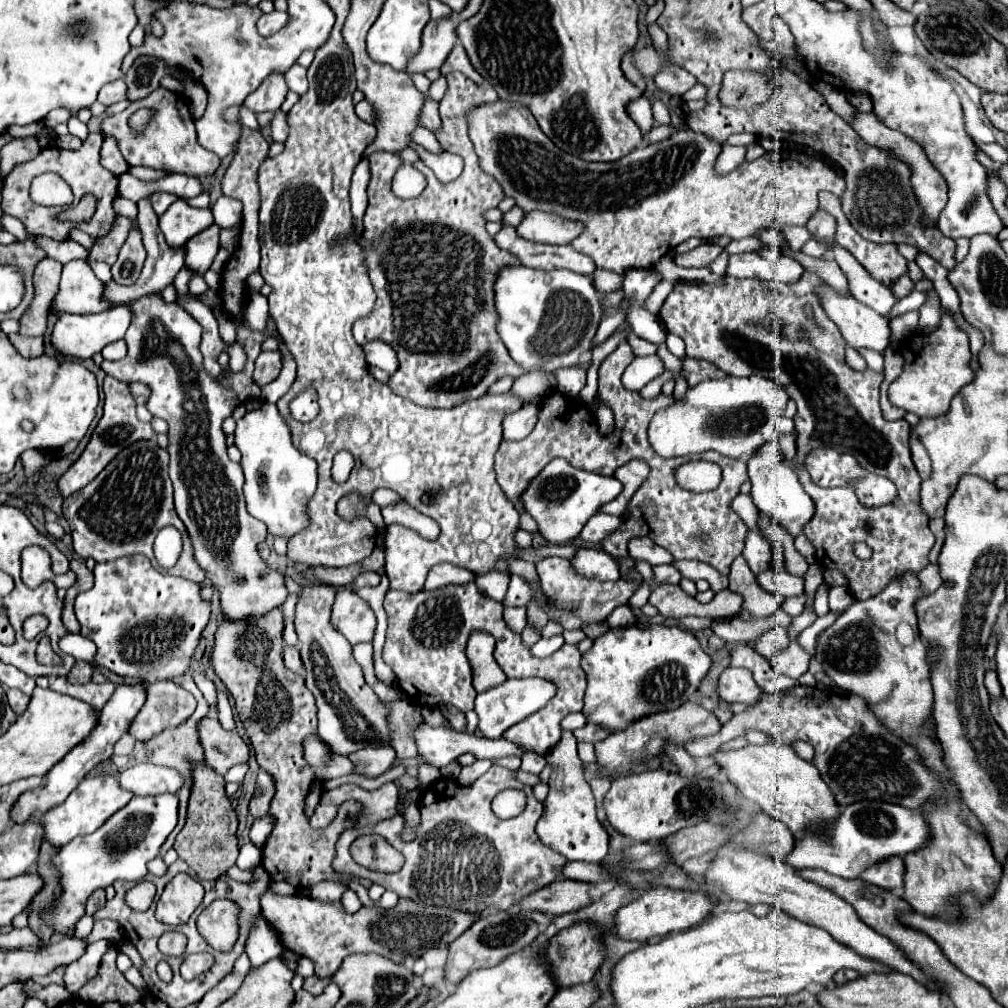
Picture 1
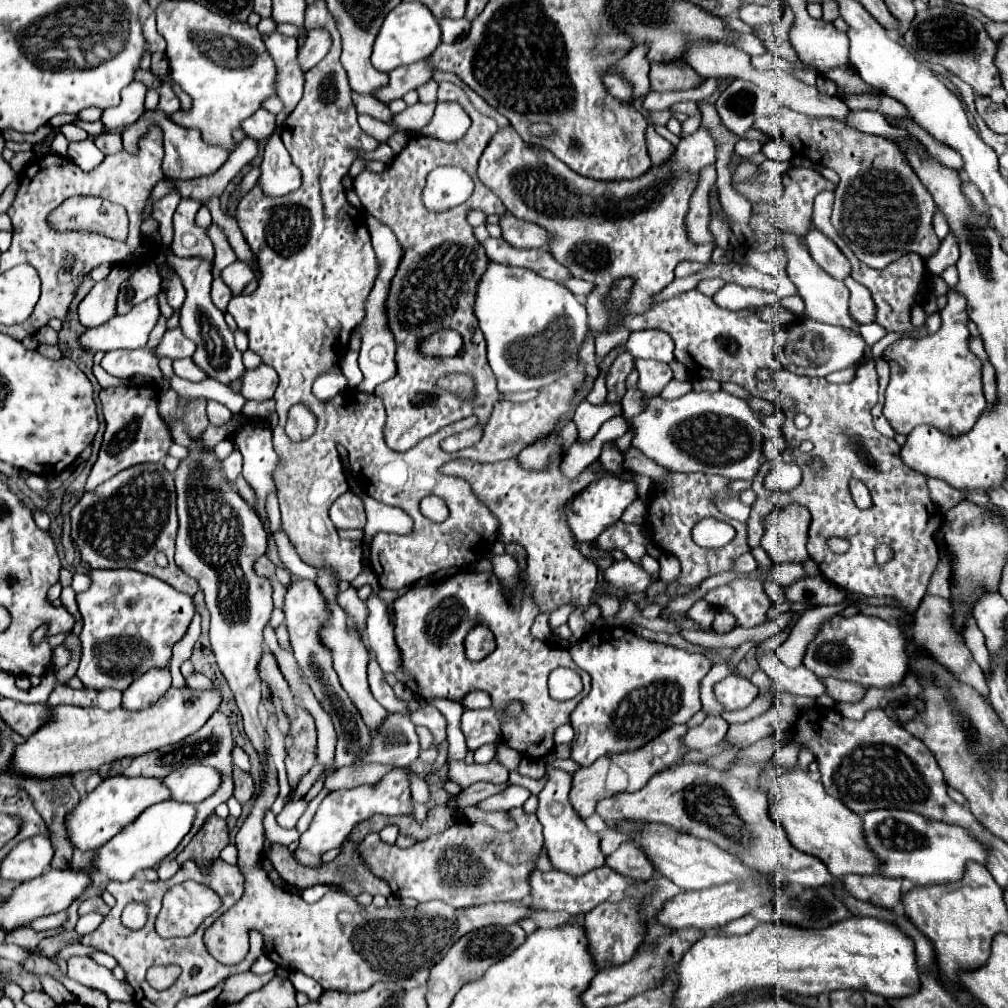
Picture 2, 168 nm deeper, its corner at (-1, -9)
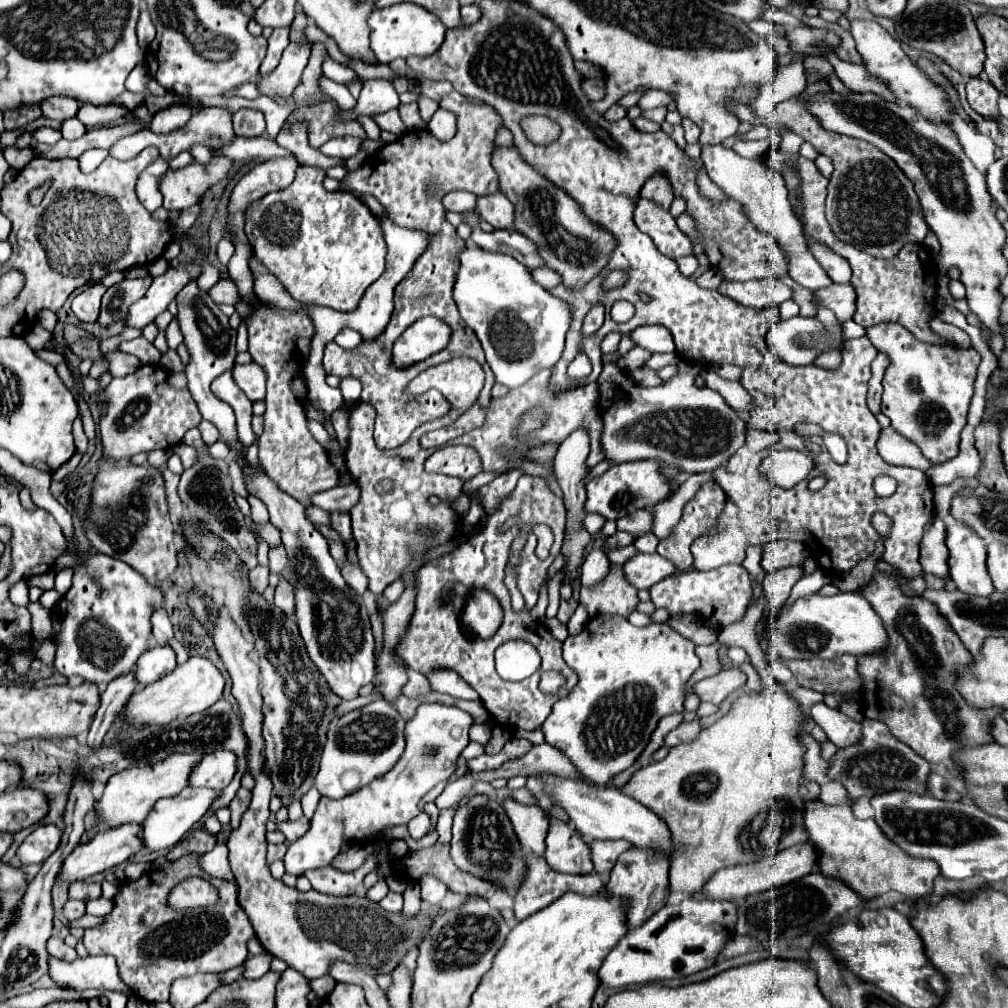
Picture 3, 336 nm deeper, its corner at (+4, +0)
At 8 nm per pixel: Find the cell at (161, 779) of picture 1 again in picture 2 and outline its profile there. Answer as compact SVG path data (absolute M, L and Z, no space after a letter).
M192 765L192 767L176 769L164 779L164 783L168 783L168 789L172 791L174 801L196 805L208 799L220 787L222 775L214 767Z

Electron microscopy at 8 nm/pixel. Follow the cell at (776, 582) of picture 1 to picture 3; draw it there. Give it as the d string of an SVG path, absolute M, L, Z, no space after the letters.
M721 566L709 572L691 570L691 572L679 572L673 576L663 578L657 582L651 590L651 600L657 608L667 608L671 614L699 614L699 618L713 630L721 632L725 626L737 622L743 618L749 600L753 596L751 588L751 576L749 572L739 566Z

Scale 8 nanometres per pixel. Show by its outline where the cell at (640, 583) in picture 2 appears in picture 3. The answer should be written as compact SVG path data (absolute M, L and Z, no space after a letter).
M637 552L627 564L621 566L621 570L623 570L627 582L631 582L639 590L651 588L665 576L671 576L677 572L677 568L669 560L659 556L657 552L655 554Z

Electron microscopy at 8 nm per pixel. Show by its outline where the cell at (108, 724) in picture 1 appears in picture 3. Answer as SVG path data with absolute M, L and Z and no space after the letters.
M155 646L141 654L137 668L135 668L135 678L139 678L139 684L151 684L157 682L159 678L167 676L171 670L175 670L175 652L171 646Z

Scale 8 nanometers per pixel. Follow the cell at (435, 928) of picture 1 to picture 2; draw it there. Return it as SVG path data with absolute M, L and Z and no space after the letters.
M270 765L260 767L260 791L254 801L254 807L250 815L246 817L244 825L240 827L236 835L236 849L238 849L238 867L244 873L244 895L242 899L226 913L222 915L208 931L206 931L206 947L212 951L214 959L220 959L224 965L232 965L244 959L248 953L248 931L256 929L264 937L264 947L268 947L268 959L272 959L276 965L288 969L288 971L300 971L312 979L316 979L326 991L366 991L378 981L402 981L412 977L418 969L430 969L434 967L452 943L466 935L468 931L476 931L486 925L510 925L518 923L524 917L530 917L532 911L528 911L528 905L524 903L488 903L480 907L464 907L456 909L442 901L430 901L420 903L414 909L402 909L402 907L360 907L352 895L346 891L328 891L318 903L306 903L298 893L284 891L282 887L274 885L266 871L262 869L264 859L264 825L262 819L266 811L272 809L272 803L278 797L278 777L276 769Z

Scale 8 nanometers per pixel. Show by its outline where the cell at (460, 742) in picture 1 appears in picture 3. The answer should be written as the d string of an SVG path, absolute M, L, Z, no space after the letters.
M383 698L339 718L327 732L321 768L315 776L317 790L329 798L343 798L391 770L391 766L399 760L399 754L403 754L405 724L407 720L399 714L399 710Z

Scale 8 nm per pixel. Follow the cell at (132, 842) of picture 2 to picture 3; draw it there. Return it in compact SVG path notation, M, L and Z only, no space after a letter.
M187 788L177 796L171 798L161 798L159 802L155 802L155 810L151 810L151 814L143 820L141 824L141 842L143 842L143 850L147 852L159 852L159 850L167 850L173 848L191 828L193 824L197 824L205 812L209 810L211 802L219 796L219 790L205 790L205 788Z

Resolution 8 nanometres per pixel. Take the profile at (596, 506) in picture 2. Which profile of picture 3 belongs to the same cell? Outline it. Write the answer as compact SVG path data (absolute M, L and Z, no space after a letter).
M635 460L635 462L623 462L611 466L601 476L593 478L587 484L587 500L585 500L585 512L587 514L599 514L605 520L619 520L639 508L655 506L657 502L669 498L673 492L673 486L659 474L659 462L657 460Z

